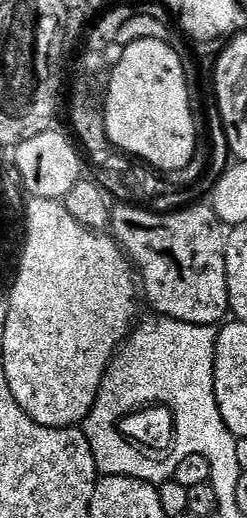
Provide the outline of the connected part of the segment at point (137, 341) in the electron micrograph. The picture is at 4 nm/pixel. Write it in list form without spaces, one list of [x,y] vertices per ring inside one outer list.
[[[155,317],[152,320],[152,323],[145,324],[143,328],[140,326],[130,336],[121,354],[108,367],[95,408],[85,420],[85,430],[91,441],[95,470],[100,476],[133,477],[146,483],[160,485],[174,476],[181,461],[177,461],[177,464],[169,461],[167,465],[159,465],[145,457],[133,457],[133,449],[127,447],[117,437],[115,429],[119,429],[119,415],[151,401],[167,403],[177,414],[181,411],[192,411],[194,407],[217,408],[215,396],[217,331],[215,327],[182,323],[166,317]]]

